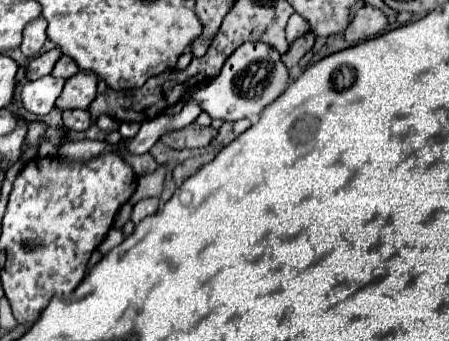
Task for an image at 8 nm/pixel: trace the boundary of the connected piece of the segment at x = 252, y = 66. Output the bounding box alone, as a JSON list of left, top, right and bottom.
[193,43,289,121]

